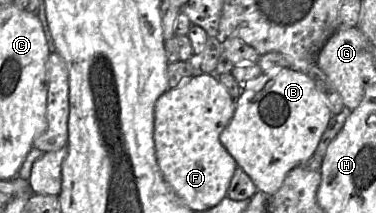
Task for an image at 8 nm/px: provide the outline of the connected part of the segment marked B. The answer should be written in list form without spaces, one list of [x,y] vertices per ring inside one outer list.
[[[292,68],[277,69],[271,73],[262,73],[242,90],[236,100],[234,115],[219,139],[235,159],[237,166],[252,179],[257,190],[272,196],[291,170],[312,157],[332,115],[328,103],[307,72]]]

